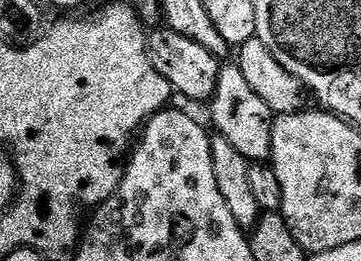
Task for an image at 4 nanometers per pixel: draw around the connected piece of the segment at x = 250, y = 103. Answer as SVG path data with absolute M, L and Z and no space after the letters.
M236 63L222 64L211 108L214 125L212 128L217 128L216 132L223 139L227 139L231 147L236 147L239 155L243 155L251 163L265 163L272 158L275 115L269 110L267 103L263 103L263 99L259 99L259 95L251 91L247 78L243 71L239 71Z

